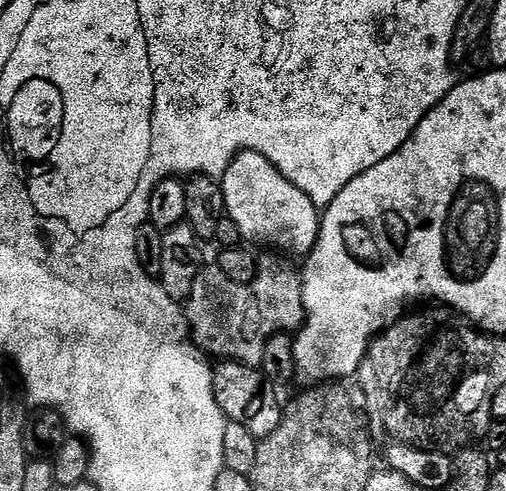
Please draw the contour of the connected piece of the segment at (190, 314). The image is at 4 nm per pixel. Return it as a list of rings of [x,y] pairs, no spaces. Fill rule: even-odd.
[[[264,255],[268,256],[259,257],[256,277],[249,284],[230,282],[219,266],[205,267],[198,274],[186,301],[188,331],[196,347],[209,357],[259,365],[261,349],[271,336],[295,333],[304,323],[301,273],[295,272],[283,255]]]

